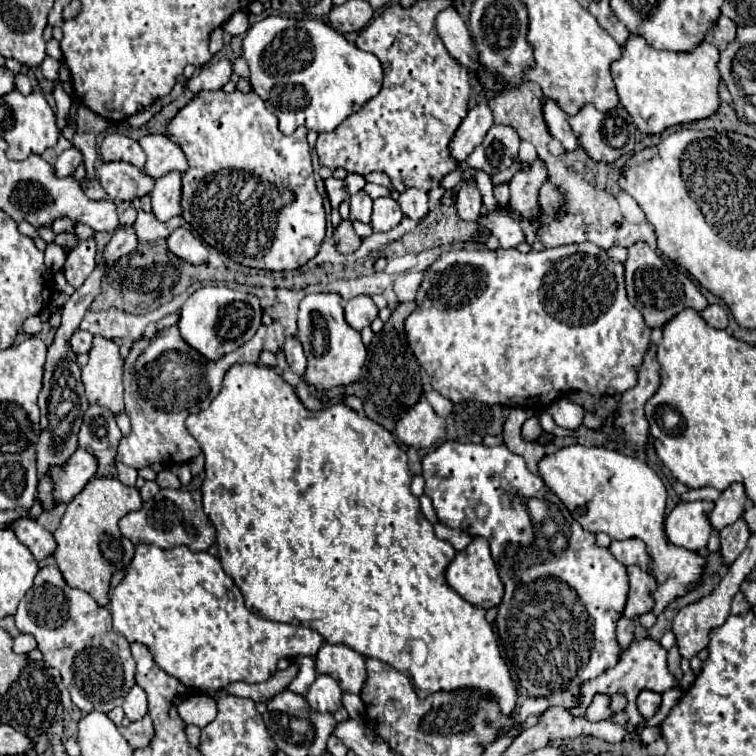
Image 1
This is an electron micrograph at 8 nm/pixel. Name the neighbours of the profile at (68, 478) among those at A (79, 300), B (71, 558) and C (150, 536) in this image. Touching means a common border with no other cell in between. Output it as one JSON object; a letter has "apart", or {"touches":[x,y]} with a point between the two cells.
{"A":{"touches":[55,481]},"B":{"touches":[80,490]},"C":"apart"}

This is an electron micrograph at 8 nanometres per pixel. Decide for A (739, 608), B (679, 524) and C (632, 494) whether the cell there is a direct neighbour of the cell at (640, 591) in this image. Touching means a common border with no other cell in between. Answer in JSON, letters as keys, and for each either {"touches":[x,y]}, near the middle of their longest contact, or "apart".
{"A":"apart","B":"apart","C":{"touches":[653,589]}}

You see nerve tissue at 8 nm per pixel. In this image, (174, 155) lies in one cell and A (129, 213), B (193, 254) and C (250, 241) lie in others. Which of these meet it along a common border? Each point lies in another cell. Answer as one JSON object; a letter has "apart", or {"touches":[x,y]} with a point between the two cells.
{"A":"apart","B":"apart","C":{"touches":[181,150]}}

